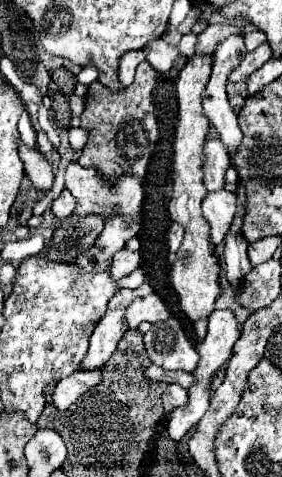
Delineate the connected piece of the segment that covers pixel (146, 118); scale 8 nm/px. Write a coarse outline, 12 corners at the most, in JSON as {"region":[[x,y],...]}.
{"region":[[147,61],[113,93],[95,81],[77,161],[109,185],[125,171],[145,179],[159,125]]}

